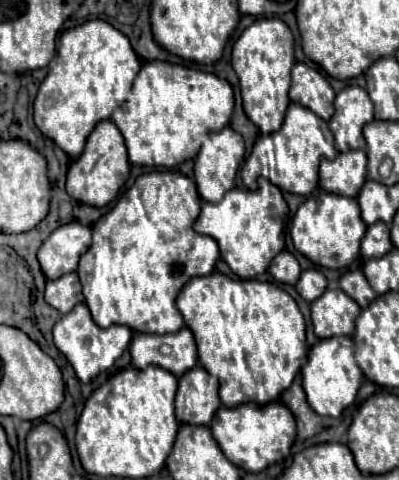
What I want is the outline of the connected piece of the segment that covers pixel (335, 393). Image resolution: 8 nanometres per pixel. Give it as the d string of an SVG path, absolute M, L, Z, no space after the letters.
M341 335L341 337L329 337L317 341L307 353L307 363L301 367L301 377L311 409L319 415L339 417L343 409L353 403L359 385L363 381L363 373L353 357L353 339Z

